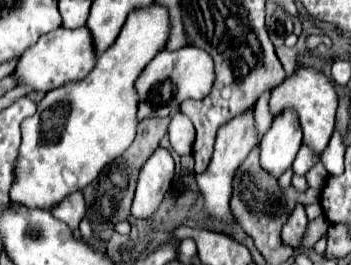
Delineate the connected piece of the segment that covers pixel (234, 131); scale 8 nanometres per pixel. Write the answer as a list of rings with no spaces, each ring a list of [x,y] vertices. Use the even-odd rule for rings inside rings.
[[[246,110],[240,116],[232,118],[230,122],[226,122],[216,136],[216,144],[214,144],[214,154],[212,160],[208,164],[208,168],[202,174],[196,174],[196,182],[204,194],[206,200],[206,212],[214,218],[220,218],[224,222],[234,222],[232,210],[230,210],[230,196],[232,196],[232,176],[236,172],[236,168],[242,164],[242,160],[250,154],[250,150],[258,144],[258,130],[256,130],[256,122],[254,122],[254,110]]]

